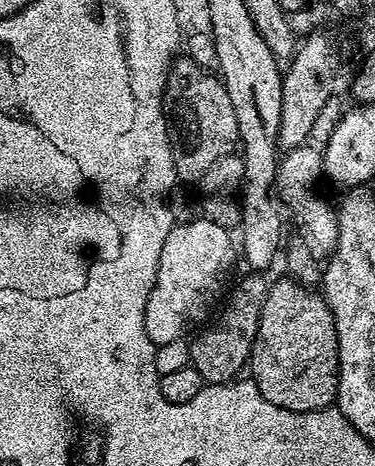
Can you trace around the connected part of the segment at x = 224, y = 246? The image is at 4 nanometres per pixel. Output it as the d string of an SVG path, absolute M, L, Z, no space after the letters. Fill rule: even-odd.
M196 218L174 224L163 243L156 281L144 307L144 329L155 347L180 340L191 323L205 321L211 307L222 298L226 272L237 258L237 245L228 228Z

